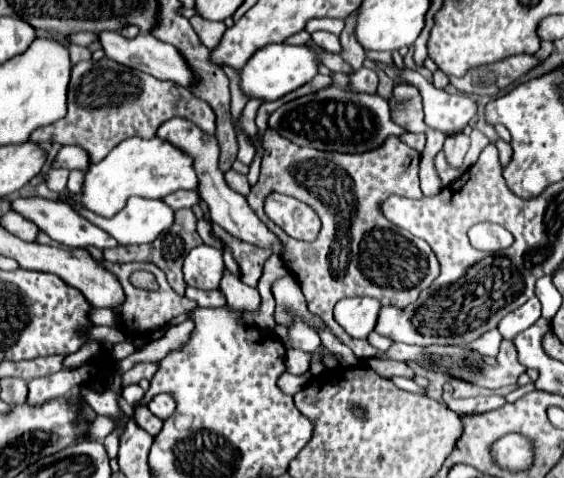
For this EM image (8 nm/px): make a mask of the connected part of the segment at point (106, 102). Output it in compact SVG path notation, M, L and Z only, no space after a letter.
M107 57L97 63L81 61L73 65L67 115L51 125L39 127L31 135L31 141L55 141L61 145L77 145L89 153L91 163L99 163L123 139L155 137L157 127L171 117L189 119L199 125L199 129L203 129L205 133L215 131L215 113L189 89L183 89L181 85L171 85L171 81L159 81L151 75L133 71Z

